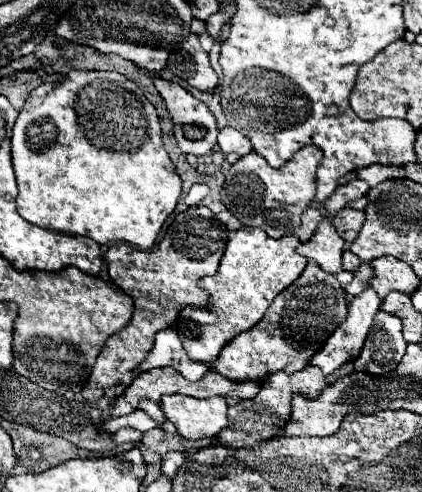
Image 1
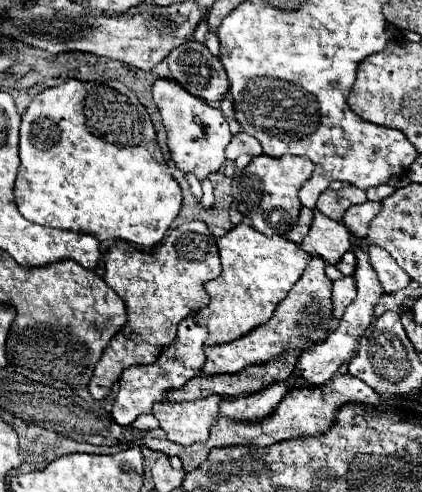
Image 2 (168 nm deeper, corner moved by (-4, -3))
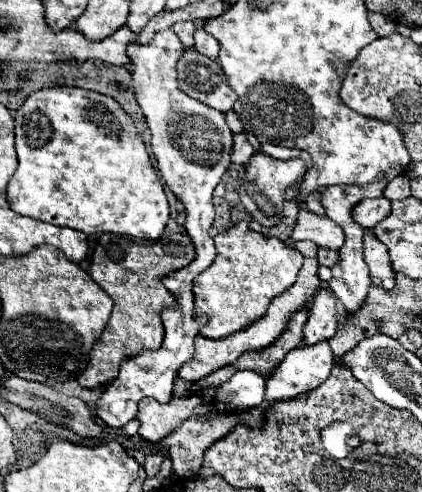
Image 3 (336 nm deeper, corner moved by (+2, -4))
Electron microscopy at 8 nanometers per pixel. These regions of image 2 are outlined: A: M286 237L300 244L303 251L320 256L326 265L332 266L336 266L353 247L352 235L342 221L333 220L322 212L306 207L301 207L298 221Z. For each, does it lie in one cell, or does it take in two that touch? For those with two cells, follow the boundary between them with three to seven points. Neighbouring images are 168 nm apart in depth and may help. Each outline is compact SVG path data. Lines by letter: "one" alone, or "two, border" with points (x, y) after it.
A: two, border (314, 211), (308, 232), (300, 242), (300, 245)

